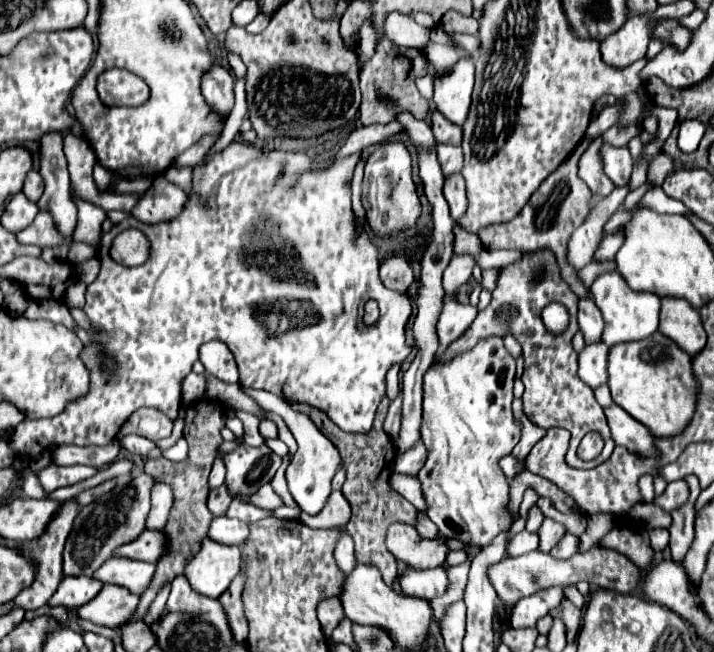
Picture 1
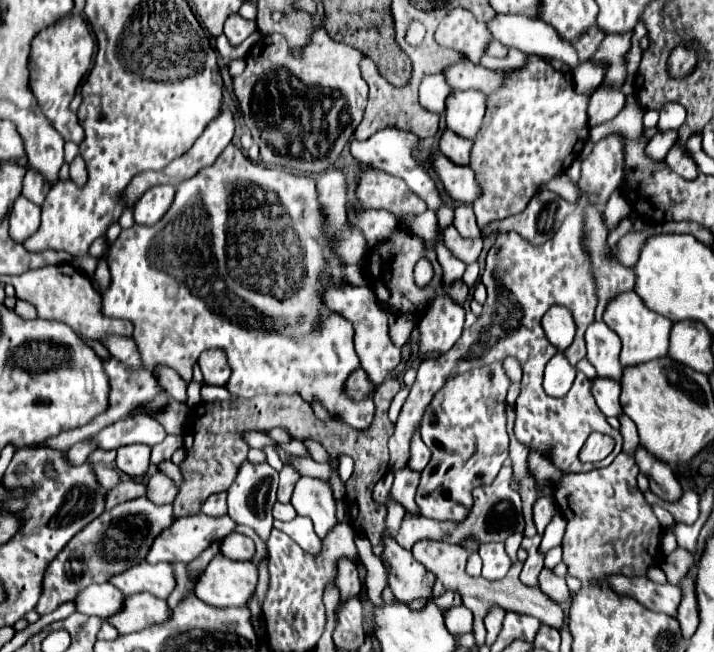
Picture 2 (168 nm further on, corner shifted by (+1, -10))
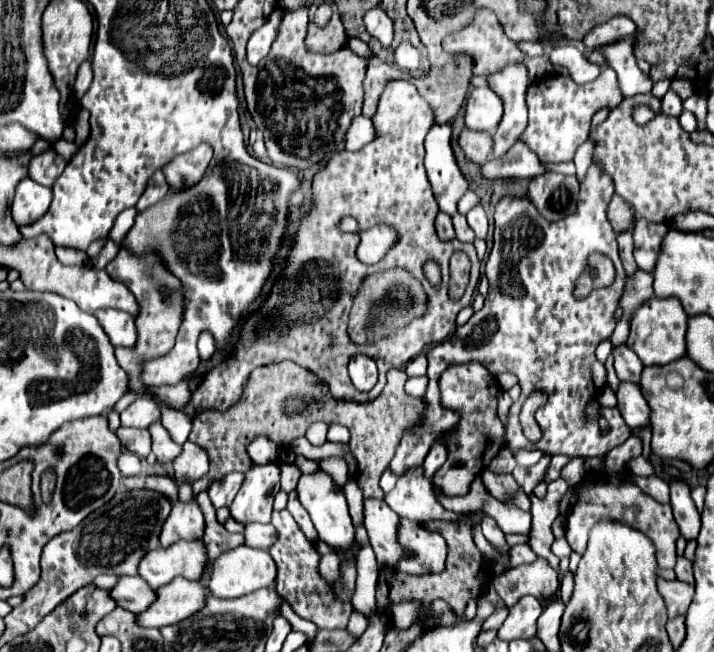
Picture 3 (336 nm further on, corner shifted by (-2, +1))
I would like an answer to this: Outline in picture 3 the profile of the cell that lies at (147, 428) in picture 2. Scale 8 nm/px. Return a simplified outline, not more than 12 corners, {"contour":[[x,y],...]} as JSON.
{"contour":[[132,402],[122,414],[122,426],[148,428],[160,418],[156,402]]}

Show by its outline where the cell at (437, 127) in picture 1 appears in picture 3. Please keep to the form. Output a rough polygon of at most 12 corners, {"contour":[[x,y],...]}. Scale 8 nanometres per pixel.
{"contour":[[464,128],[460,142],[466,158],[482,166],[492,150],[488,132]]}

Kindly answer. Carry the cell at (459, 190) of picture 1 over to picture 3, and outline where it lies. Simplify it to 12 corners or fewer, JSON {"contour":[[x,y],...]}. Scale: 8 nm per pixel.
{"contour":[[482,206],[472,208],[468,224],[476,238],[486,238],[488,218]]}

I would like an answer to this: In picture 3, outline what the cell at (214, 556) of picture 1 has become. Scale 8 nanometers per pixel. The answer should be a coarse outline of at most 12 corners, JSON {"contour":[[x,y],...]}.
{"contour":[[240,546],[214,560],[210,592],[240,598],[268,588],[276,564]]}

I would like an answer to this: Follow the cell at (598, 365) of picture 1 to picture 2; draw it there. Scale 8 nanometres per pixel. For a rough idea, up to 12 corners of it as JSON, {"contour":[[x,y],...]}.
{"contour":[[591,379],[591,395],[605,417],[623,413],[619,381]]}

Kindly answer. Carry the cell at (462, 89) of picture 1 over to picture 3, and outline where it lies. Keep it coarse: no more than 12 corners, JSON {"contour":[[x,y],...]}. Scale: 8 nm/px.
{"contour":[[472,88],[466,128],[494,132],[504,114],[492,88]]}

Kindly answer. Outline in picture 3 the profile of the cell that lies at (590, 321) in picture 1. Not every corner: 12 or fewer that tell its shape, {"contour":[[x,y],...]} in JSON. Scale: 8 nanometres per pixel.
{"contour":[[626,346],[616,348],[614,368],[622,382],[640,382],[644,364]]}

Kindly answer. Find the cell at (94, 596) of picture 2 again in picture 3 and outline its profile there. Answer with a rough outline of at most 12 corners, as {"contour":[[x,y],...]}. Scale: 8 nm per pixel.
{"contour":[[122,576],[110,594],[120,608],[144,612],[156,592],[140,576]]}

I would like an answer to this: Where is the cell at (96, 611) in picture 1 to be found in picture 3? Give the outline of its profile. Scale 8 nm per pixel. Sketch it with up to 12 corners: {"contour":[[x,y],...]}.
{"contour":[[184,576],[158,588],[138,614],[146,628],[178,624],[204,608],[206,586]]}

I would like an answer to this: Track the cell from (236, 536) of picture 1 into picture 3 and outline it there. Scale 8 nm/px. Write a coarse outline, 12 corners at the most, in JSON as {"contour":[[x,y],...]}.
{"contour":[[248,524],[246,544],[268,550],[276,542],[272,524]]}

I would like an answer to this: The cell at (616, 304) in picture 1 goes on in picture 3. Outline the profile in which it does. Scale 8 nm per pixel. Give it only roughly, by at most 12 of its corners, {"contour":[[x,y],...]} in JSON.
{"contour":[[654,298],[634,314],[626,344],[646,366],[686,356],[688,314]]}

